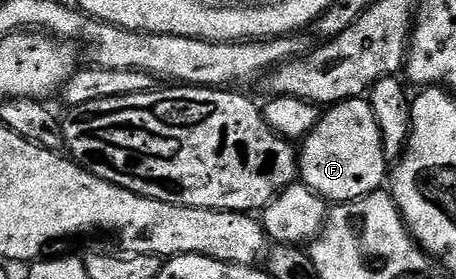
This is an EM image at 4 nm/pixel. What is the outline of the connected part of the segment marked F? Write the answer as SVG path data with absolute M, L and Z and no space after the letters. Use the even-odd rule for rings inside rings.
M366 97L346 98L320 113L318 124L302 139L301 149L297 154L297 174L302 185L308 186L314 194L331 204L356 202L366 194L374 194L384 185L389 174L389 160L383 151L383 141L371 103Z

